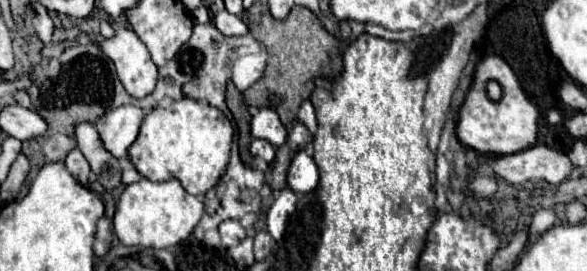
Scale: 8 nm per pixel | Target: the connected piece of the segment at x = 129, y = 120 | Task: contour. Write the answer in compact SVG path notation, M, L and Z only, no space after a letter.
M119 106L103 114L95 126L105 148L115 158L127 158L129 146L137 140L145 114L137 106Z

